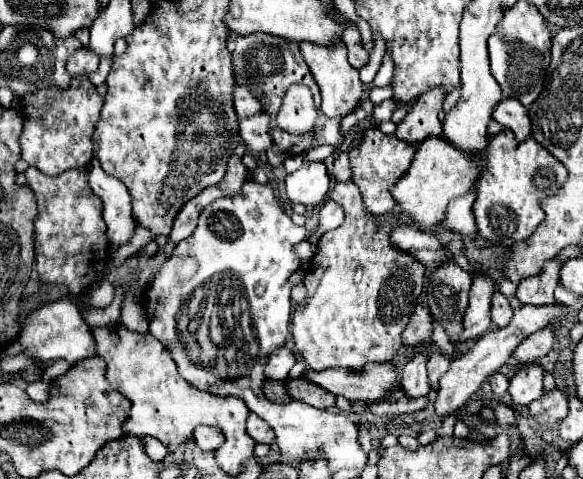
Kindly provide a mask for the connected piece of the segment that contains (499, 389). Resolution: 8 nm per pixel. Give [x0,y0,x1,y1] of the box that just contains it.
[489,373,510,396]

